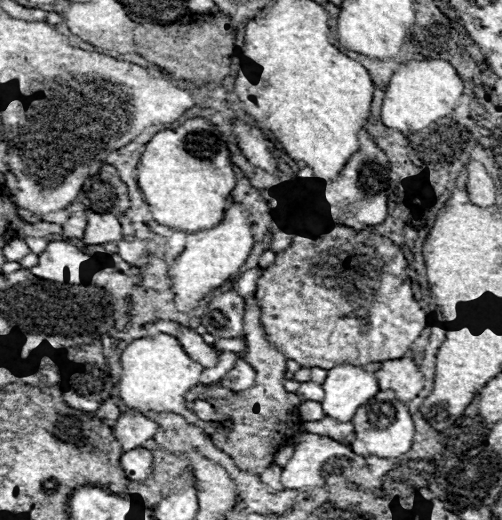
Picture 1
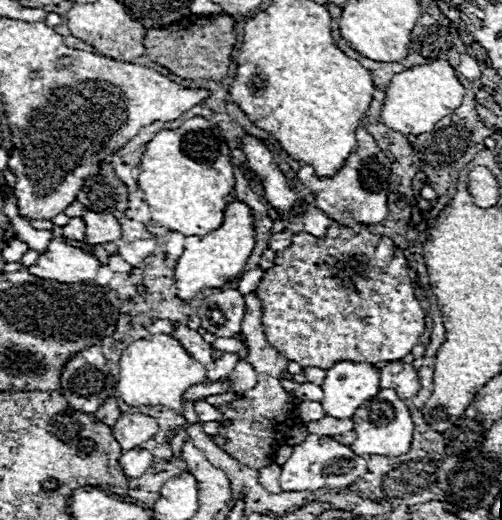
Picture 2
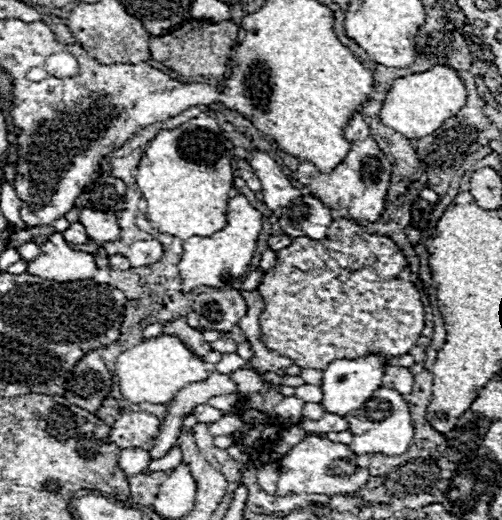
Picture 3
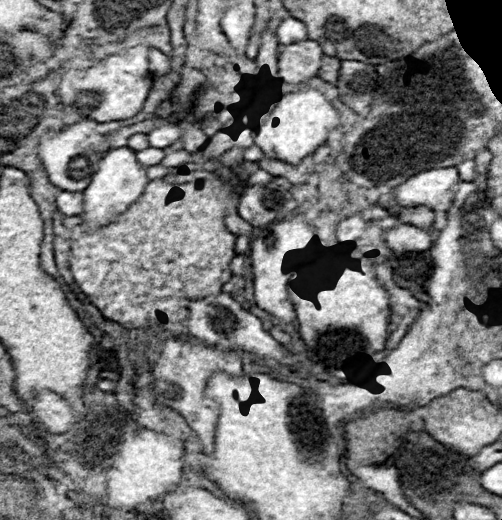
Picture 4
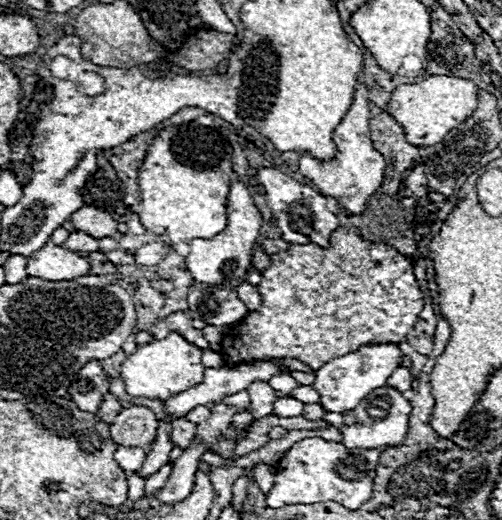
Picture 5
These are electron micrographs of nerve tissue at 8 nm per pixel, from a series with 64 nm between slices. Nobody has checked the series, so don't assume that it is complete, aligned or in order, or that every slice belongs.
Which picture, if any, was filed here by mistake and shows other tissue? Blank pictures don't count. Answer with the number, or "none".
none

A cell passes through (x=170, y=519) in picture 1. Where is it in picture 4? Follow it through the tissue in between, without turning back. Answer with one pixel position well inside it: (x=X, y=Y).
(x=236, y=21)

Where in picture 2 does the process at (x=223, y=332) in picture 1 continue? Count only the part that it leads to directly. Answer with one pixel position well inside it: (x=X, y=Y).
(x=222, y=313)

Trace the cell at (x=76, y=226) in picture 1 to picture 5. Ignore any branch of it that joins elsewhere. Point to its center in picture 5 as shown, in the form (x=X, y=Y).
(x=77, y=243)

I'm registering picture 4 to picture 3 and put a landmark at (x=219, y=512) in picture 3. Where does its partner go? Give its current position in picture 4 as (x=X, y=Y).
(x=189, y=14)

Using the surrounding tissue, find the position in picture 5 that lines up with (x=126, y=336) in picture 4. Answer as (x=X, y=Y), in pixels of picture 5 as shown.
(x=395, y=234)

